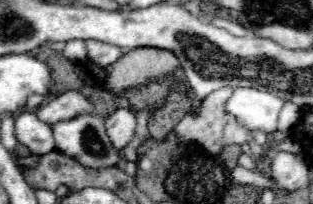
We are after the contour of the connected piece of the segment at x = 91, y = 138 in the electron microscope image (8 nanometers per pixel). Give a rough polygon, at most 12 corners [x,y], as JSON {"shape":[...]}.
{"shape":[[99,114],[53,124],[55,148],[85,168],[121,160]]}

